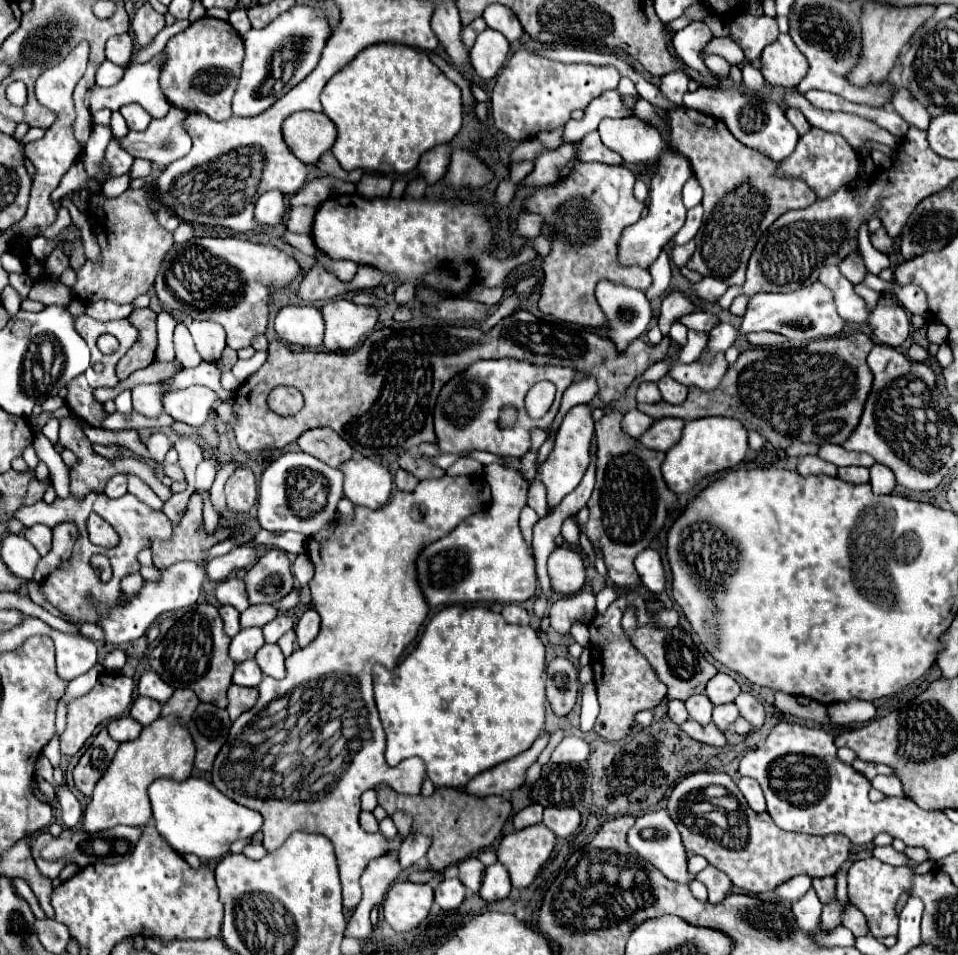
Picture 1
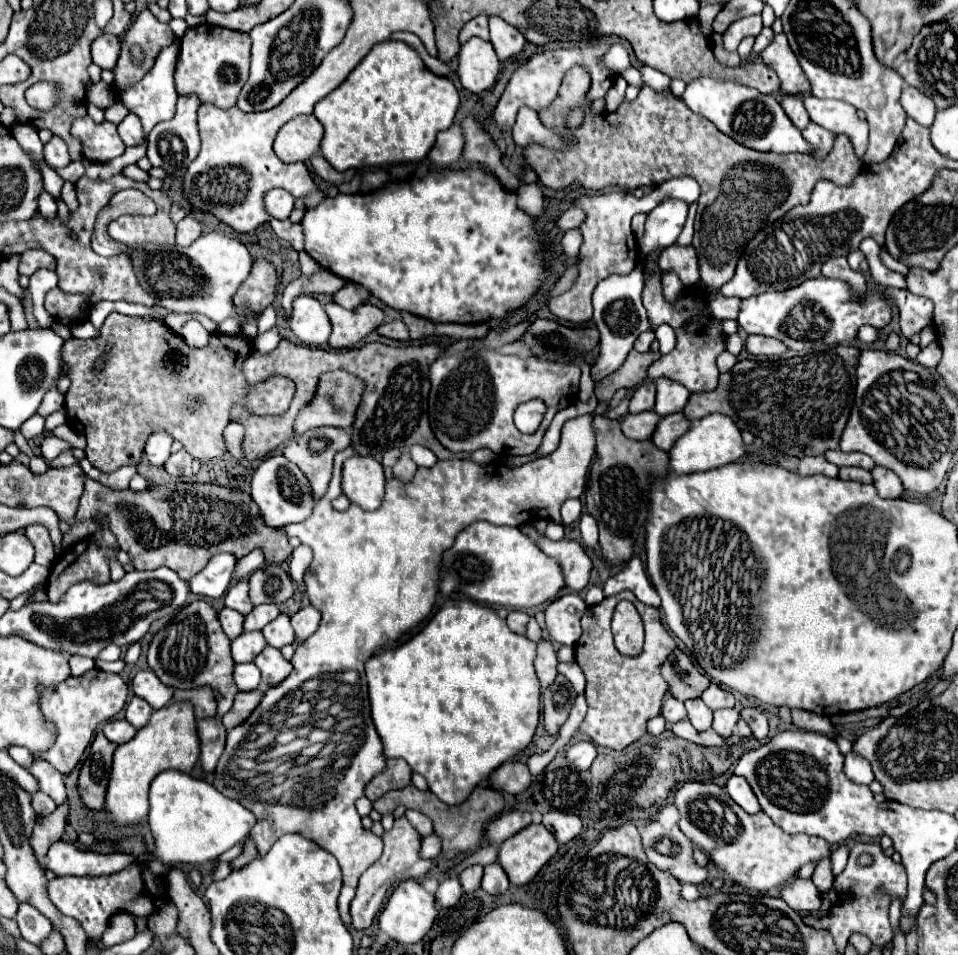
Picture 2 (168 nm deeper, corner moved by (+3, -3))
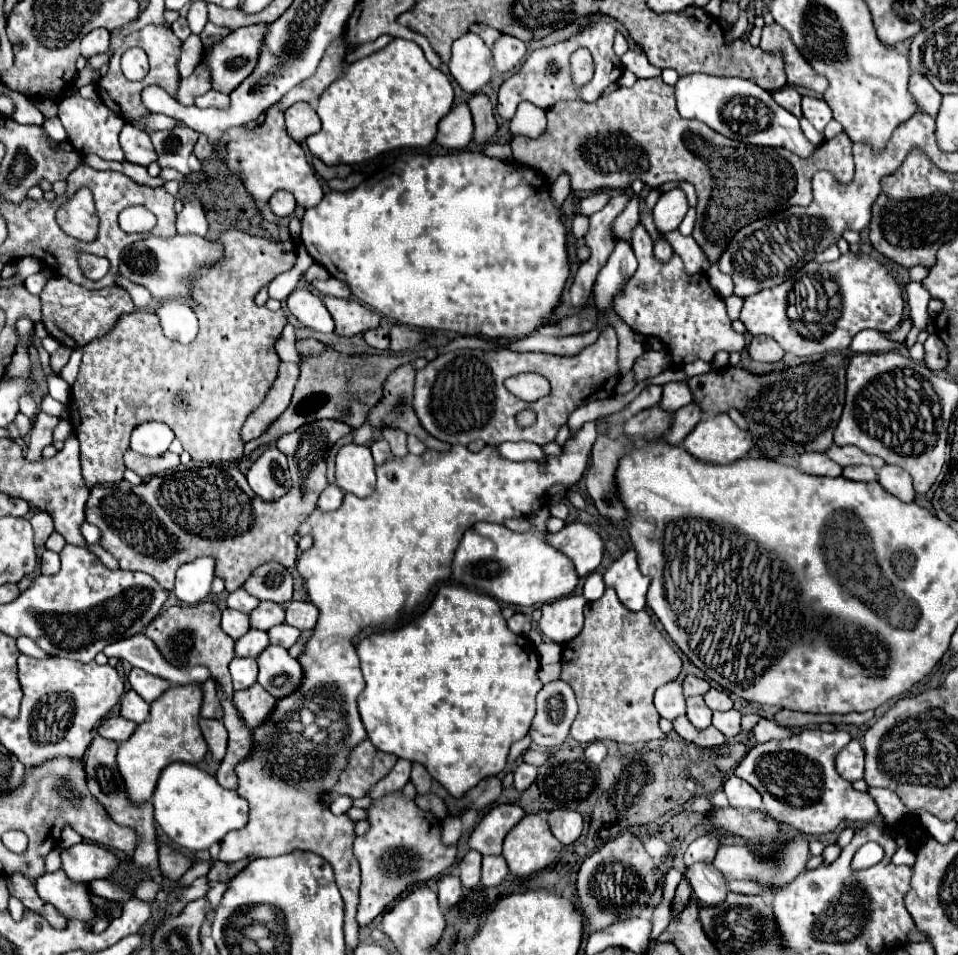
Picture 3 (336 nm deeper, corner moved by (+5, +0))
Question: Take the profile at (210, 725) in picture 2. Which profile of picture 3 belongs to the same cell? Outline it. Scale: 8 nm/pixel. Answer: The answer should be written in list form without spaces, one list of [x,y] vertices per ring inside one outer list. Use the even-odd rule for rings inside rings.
[[[201,719],[199,725],[201,725],[203,737],[209,745],[211,755],[217,761],[221,761],[225,757],[225,751],[227,751],[227,729],[225,729],[225,725],[217,719]]]

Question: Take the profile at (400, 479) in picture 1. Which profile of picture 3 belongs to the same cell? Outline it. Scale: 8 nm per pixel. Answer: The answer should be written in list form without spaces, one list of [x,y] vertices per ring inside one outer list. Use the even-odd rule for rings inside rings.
[[[383,427],[383,439],[391,445],[391,453],[395,457],[407,455],[407,433],[403,433],[401,429]]]

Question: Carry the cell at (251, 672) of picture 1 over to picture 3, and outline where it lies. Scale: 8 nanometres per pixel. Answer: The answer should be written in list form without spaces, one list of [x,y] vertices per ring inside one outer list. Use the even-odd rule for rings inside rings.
[[[235,657],[229,663],[229,671],[231,671],[231,677],[233,677],[235,691],[247,689],[257,681],[257,661],[255,659],[239,659],[239,657]]]

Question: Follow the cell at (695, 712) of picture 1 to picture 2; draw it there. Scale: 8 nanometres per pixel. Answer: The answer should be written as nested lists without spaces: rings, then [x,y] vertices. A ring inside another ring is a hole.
[[[693,698],[693,700],[685,700],[685,708],[689,714],[691,724],[695,726],[695,730],[703,732],[711,728],[711,720],[713,720],[713,712],[709,708],[705,708],[701,698]]]

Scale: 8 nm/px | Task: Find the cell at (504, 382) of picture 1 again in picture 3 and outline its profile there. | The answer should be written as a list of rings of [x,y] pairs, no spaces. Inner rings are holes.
[[[605,327],[601,337],[585,347],[581,353],[573,355],[573,357],[559,357],[559,355],[549,355],[549,353],[517,353],[511,349],[499,349],[499,351],[483,351],[483,349],[459,349],[453,353],[445,353],[439,355],[437,359],[429,361],[423,369],[417,371],[417,379],[415,379],[415,397],[413,397],[413,409],[415,415],[419,417],[419,423],[423,425],[423,429],[433,435],[439,441],[445,441],[449,445],[469,445],[475,439],[483,439],[489,445],[501,445],[505,441],[533,441],[537,445],[545,445],[555,441],[557,431],[567,423],[569,415],[573,413],[573,409],[587,405],[593,399],[599,399],[599,391],[605,387],[605,383],[609,383],[609,397],[613,397],[615,387],[619,383],[619,365],[617,365],[617,333],[613,327]],[[519,373],[539,373],[543,375],[549,383],[551,383],[551,393],[547,397],[541,397],[539,401],[533,403],[525,403],[521,399],[517,399],[513,393],[509,393],[505,389],[505,379],[519,375]],[[531,409],[537,413],[537,419],[533,425],[529,427],[519,427],[515,417],[519,411]]]

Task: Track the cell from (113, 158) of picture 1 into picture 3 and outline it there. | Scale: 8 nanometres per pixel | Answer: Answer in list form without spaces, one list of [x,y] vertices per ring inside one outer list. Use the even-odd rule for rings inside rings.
[[[71,95],[63,103],[59,103],[59,119],[67,131],[67,139],[79,155],[95,153],[105,161],[123,161],[123,151],[117,141],[119,131],[123,129],[125,121],[107,109],[101,101],[83,99],[81,95]]]

